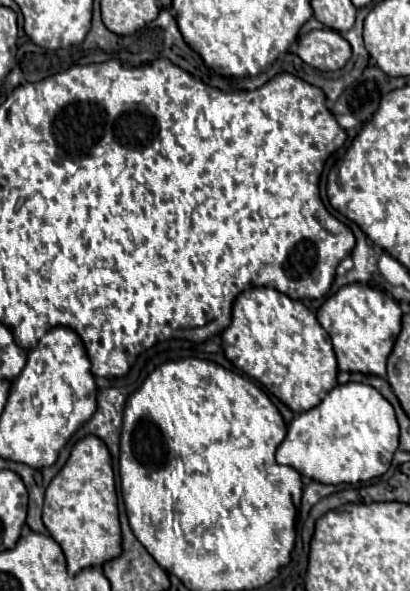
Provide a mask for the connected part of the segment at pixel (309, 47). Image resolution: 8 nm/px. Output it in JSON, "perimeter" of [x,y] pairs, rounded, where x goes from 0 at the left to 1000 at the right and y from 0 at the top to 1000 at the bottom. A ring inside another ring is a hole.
{"perimeter":[[[759,51],[729,64],[729,98],[773,118],[832,118],[856,98],[851,71],[812,51]]]}

